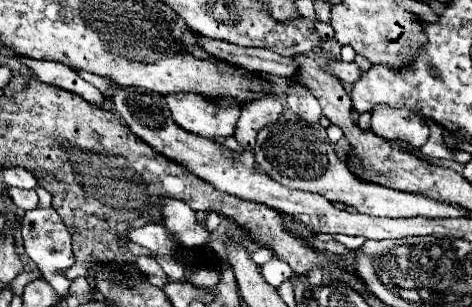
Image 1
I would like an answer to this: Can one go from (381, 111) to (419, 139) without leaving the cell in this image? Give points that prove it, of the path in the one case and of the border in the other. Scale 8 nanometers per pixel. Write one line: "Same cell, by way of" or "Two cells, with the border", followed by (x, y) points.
Same cell, by way of (403, 126)

